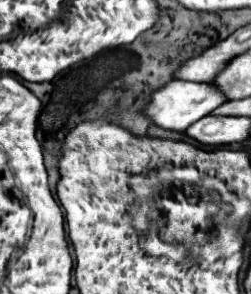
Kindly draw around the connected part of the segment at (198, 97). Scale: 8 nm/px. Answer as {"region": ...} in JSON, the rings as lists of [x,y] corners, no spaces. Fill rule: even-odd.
{"region":[[[172,81],[170,85],[158,89],[158,93],[154,93],[150,97],[150,103],[146,107],[146,115],[152,119],[152,123],[156,123],[164,129],[184,131],[188,125],[210,115],[214,109],[218,109],[220,105],[224,105],[228,101],[230,99],[214,83],[210,85],[210,83],[192,83],[192,81]]]}

